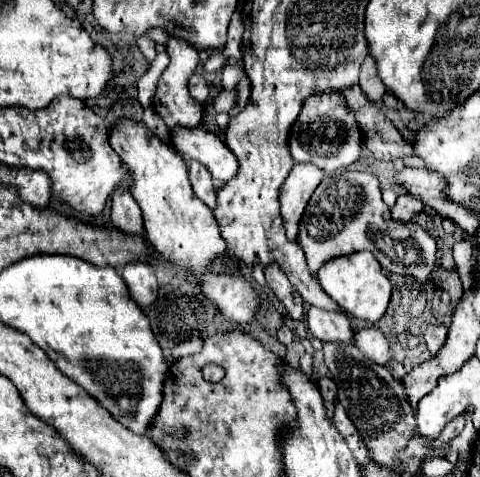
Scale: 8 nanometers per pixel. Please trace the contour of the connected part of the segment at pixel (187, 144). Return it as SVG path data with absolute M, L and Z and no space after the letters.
M178 127L174 129L172 137L176 147L188 159L196 159L202 165L206 165L216 181L226 183L232 177L236 177L238 159L232 155L232 151L228 151L228 145L216 133L210 133L204 127L198 129Z

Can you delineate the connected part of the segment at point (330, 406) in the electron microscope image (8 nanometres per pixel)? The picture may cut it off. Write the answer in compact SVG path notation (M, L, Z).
M320 377L318 379L318 389L320 389L320 395L324 399L324 407L326 407L326 415L328 419L332 421L334 417L334 411L336 411L336 385L330 377Z

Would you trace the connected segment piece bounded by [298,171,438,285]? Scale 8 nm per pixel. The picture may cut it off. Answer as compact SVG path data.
M334 171L332 175L326 175L322 179L322 183L316 187L314 195L308 201L308 207L302 215L300 221L300 235L298 235L300 247L306 253L308 259L308 267L312 271L312 275L316 275L316 271L332 257L336 255L348 255L348 253L356 253L356 251L370 251L378 263L382 265L382 269L386 269L388 273L396 273L396 275L406 275L412 273L418 281L422 281L424 285L432 281L432 269L436 265L436 239L422 229L420 225L408 221L396 221L390 215L390 207L382 201L382 193L380 193L380 183L378 177L370 175L370 173L360 173L360 171Z

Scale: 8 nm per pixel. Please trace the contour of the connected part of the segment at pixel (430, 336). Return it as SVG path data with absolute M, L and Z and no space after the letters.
M430 323L424 331L424 341L430 349L440 349L446 341L446 327L444 325L434 325Z

